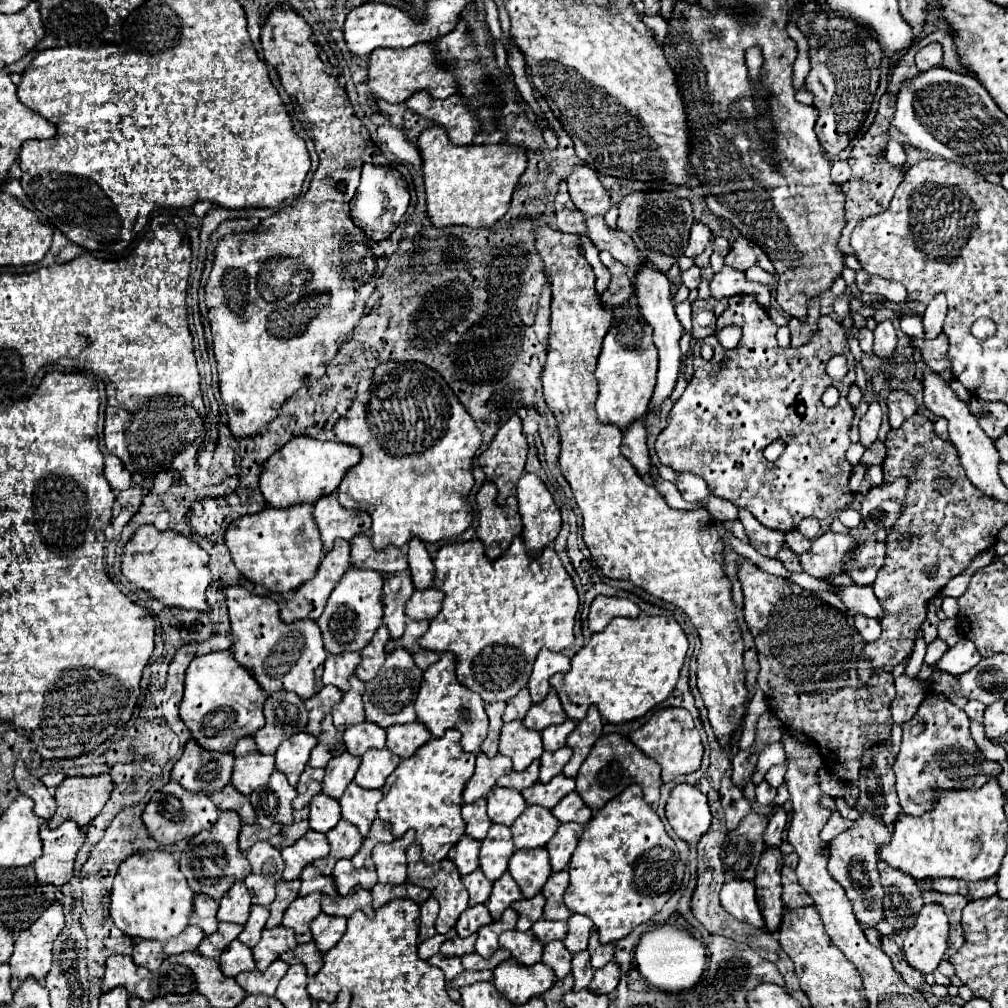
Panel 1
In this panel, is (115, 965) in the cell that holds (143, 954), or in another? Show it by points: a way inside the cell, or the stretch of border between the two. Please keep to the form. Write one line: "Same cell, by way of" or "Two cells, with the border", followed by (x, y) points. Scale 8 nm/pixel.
Two cells, with the border (131, 956), (132, 960), (138, 966), (144, 967), (145, 969), (151, 971), (151, 973), (155, 974)

